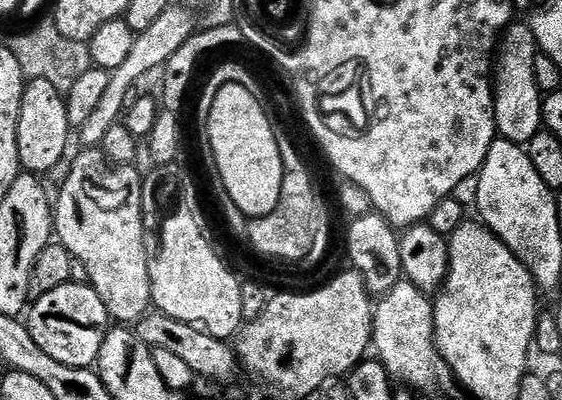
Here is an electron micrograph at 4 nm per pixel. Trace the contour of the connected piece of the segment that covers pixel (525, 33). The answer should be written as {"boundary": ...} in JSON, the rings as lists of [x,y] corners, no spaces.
{"boundary":[[[513,22],[506,28],[498,43],[498,62],[494,67],[496,97],[496,130],[499,138],[527,145],[540,130],[541,93],[534,81],[534,61],[538,54],[536,38],[527,22]]]}

